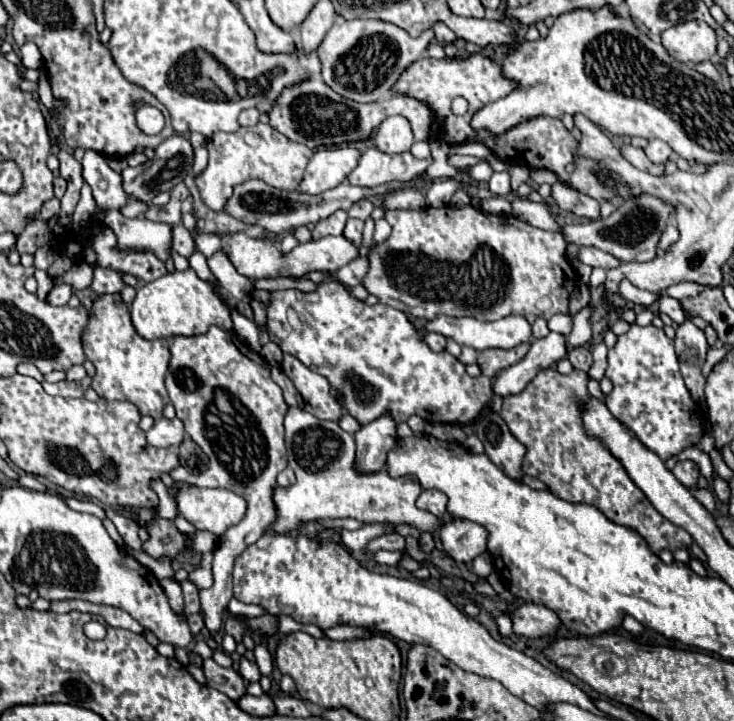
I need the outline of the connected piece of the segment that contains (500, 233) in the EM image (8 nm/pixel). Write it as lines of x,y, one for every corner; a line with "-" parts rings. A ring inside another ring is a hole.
447,205
441,209
387,211
385,221
393,231
385,243
375,245
369,253
369,271
363,279
367,291
377,295
383,305
421,319
451,315
495,321
507,315
521,315
533,323
537,317
548,321
557,313
567,313
569,297
579,283
579,275
567,261
567,243
561,233
537,229
513,215
489,215
471,205
463,209

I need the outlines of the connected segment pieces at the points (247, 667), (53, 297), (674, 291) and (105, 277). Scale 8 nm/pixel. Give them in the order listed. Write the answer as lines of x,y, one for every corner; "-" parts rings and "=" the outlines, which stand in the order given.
243,657
241,663
239,663
239,673
241,673
243,679
249,681
249,683
261,679
261,673
259,673
259,669
257,669
257,663
255,663
255,661
249,661
249,659
245,659
245,657
=
61,285
61,287
53,287
51,289
51,293
47,295
47,301
51,303
51,305
65,305
67,301
69,301
69,297
71,297
71,287
69,285
=
681,283
681,285
671,285
669,289
665,289
665,293
661,295
667,295
667,297
673,297
673,299
683,299
683,297
693,297
697,295
699,291
703,291
705,287
703,285
693,285
693,283
=
95,267
93,269
93,281
89,285
91,291
95,291
97,295
105,295
105,293
117,293
123,289
123,281
121,281
121,273
113,271
113,269
105,269
105,267

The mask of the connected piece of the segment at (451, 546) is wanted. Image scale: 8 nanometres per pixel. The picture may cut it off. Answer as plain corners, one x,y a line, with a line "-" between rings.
449,517
449,521
439,527
439,537
443,549
455,561
471,563
487,549
487,531
473,521

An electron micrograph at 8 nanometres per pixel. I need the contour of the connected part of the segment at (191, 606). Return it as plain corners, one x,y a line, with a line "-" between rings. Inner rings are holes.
185,579
181,583
183,589
183,597
185,597
185,615
193,615
199,613
199,587
195,583
191,583
189,579

